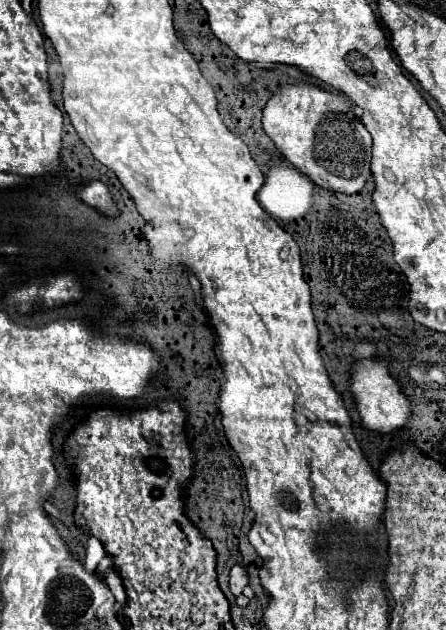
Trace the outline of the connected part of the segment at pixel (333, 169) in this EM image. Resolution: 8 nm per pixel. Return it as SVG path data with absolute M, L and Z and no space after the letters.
M292 84L278 90L268 104L264 106L262 124L266 134L272 138L276 148L284 154L284 158L304 176L308 176L316 186L342 192L342 194L356 194L364 188L370 176L370 158L372 158L372 140L358 116L352 110L352 104L344 100L338 92L324 92L318 86L310 84Z

